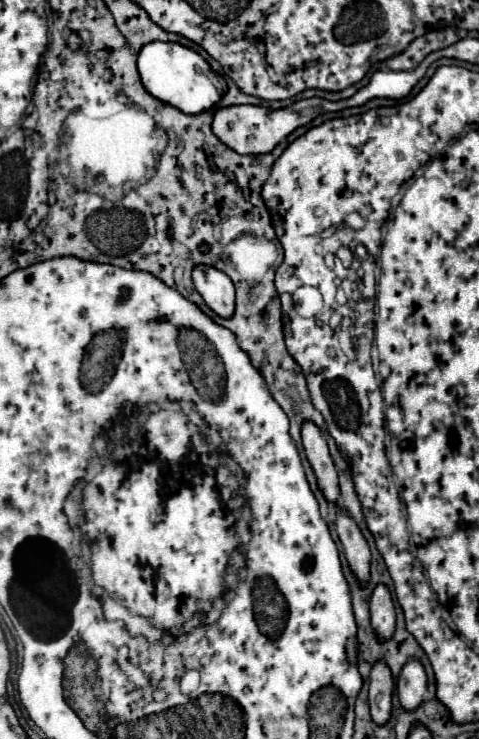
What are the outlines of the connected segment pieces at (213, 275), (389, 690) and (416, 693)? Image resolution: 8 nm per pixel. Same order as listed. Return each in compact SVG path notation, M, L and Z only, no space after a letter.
M197 265L193 269L193 283L195 289L201 293L201 297L205 299L205 303L221 317L229 317L233 315L233 307L235 307L235 289L231 279L211 267L211 265Z
M377 661L369 677L369 705L375 723L385 723L389 719L391 695L393 695L393 675L385 661Z
M409 659L397 679L399 701L403 707L417 707L423 701L423 693L427 689L427 675L423 665L417 659Z

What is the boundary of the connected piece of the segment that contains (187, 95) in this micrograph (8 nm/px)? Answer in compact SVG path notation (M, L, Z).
M151 41L145 43L139 51L139 75L143 81L143 87L157 97L163 103L169 103L183 113L197 115L201 111L211 109L221 95L227 91L227 83L219 73L213 73L209 63L193 49L181 45L181 43L165 43L165 41Z

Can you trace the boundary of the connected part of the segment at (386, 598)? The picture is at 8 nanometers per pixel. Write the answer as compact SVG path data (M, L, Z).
M379 583L373 589L369 609L371 609L371 625L377 631L377 635L381 635L381 639L387 639L389 635L393 635L395 611L393 611L391 593L383 583Z

